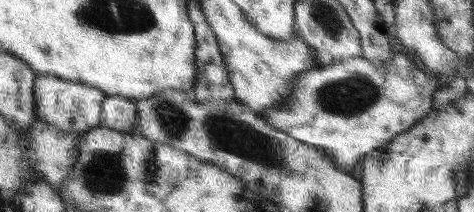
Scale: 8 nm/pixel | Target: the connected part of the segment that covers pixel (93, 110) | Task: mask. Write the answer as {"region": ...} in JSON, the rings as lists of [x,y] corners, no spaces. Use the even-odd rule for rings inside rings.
{"region":[[[38,75],[34,84],[35,117],[62,129],[62,131],[89,131],[98,127],[102,102],[106,94],[102,89],[78,81],[69,81],[54,75]]]}

